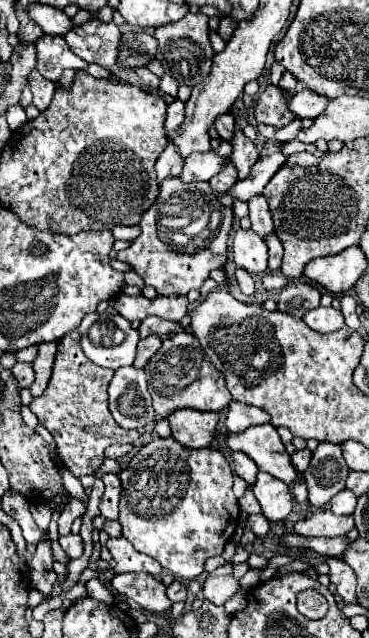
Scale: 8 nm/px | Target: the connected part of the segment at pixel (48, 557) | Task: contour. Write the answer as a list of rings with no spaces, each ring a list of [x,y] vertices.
[[[46,534],[46,542],[38,542],[36,544],[36,552],[32,556],[32,560],[28,563],[30,572],[30,584],[42,592],[44,600],[50,598],[50,592],[54,588],[56,582],[56,572],[52,568],[54,564],[54,554],[50,548],[52,540]]]

